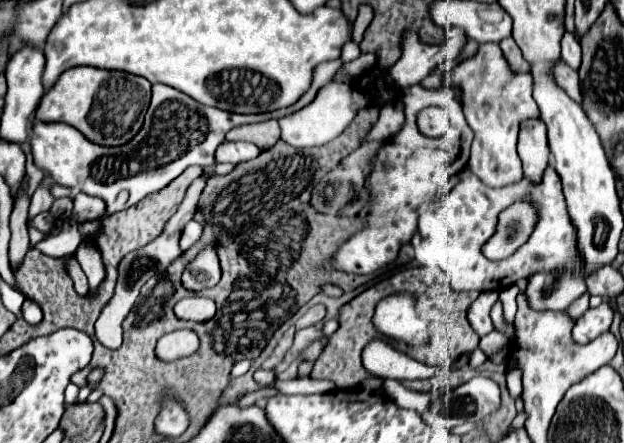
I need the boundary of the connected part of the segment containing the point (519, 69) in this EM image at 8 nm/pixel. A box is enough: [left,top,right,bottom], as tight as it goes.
[501,37,529,73]

